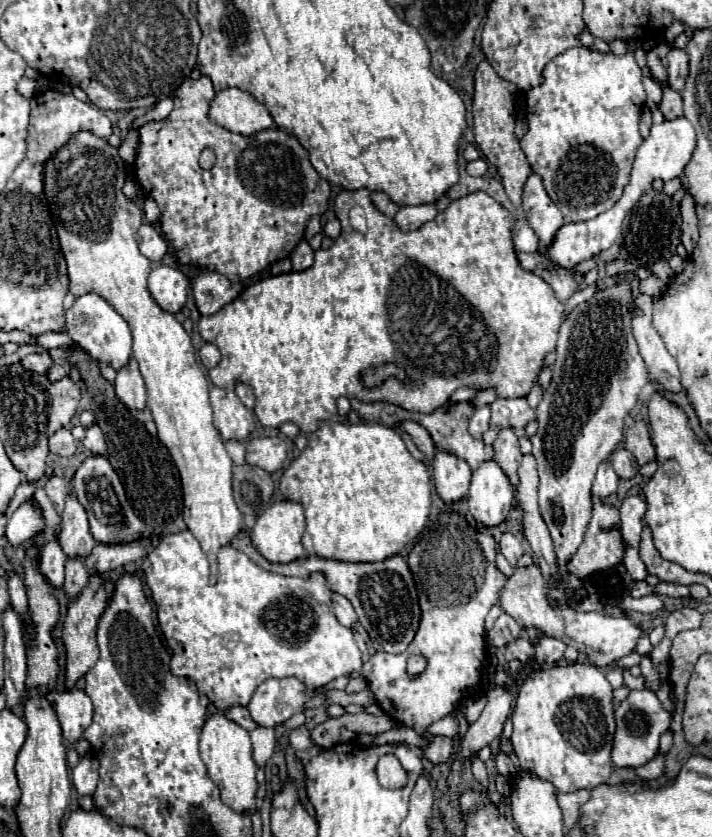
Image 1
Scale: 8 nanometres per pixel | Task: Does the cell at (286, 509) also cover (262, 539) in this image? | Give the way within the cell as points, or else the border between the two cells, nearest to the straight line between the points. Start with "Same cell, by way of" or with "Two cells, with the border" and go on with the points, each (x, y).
Same cell, by way of (282, 519)

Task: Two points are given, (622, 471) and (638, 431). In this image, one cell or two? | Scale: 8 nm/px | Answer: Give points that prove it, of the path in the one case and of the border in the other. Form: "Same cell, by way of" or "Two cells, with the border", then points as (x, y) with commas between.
Two cells, with the border (622, 445), (627, 450), (629, 450), (629, 452), (631, 452), (633, 456), (635, 456), (635, 460), (637, 461), (637, 464), (640, 467)

